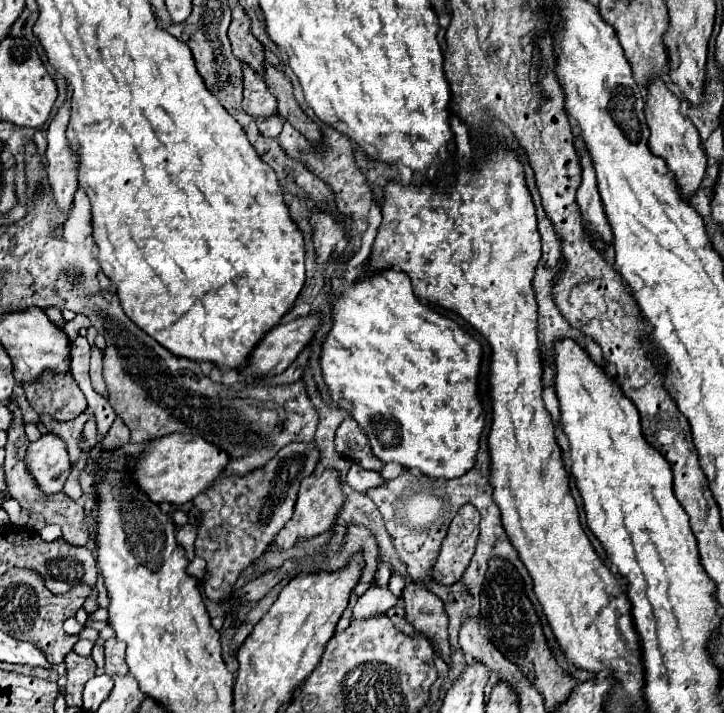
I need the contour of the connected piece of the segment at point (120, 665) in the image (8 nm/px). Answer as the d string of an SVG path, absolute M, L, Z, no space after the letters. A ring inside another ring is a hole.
M110 638L110 640L106 640L104 648L106 648L106 666L104 666L106 674L108 674L108 676L128 674L128 664L124 662L126 644L118 642L116 638Z

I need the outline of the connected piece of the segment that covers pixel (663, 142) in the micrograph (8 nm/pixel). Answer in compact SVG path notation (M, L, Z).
M654 76L654 80L650 80L650 84L648 84L648 98L646 98L646 120L648 120L648 128L650 128L648 146L650 146L650 150L656 156L662 156L666 160L668 168L676 176L676 182L680 184L682 196L688 200L688 196L698 190L698 186L700 186L700 182L704 178L706 154L702 150L698 130L682 114L682 106L680 104L682 104L680 98L672 90L668 90L666 82L662 82L656 76Z

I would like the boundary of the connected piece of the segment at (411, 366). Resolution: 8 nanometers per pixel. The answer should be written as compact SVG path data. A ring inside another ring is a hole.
M314 210L310 214L310 220L312 224L316 226L316 232L314 232L314 244L316 244L316 256L318 256L318 264L322 264L322 268L334 268L334 278L332 278L332 286L334 290L342 288L342 292L338 294L338 300L334 302L332 306L332 316L334 316L334 326L324 342L324 348L322 348L322 358L320 358L320 364L322 364L322 374L324 374L324 382L330 390L330 396L332 396L332 402L340 408L344 408L356 422L358 426L362 428L362 432L366 436L370 436L370 446L372 446L372 452L378 460L382 462L398 462L402 464L404 468L408 470L420 470L422 474L426 476L436 476L436 478L458 478L462 474L466 474L474 464L476 464L476 454L478 454L478 448L480 448L480 434L486 426L486 416L482 416L484 412L484 406L480 402L480 396L478 396L478 376L480 376L480 362L482 362L482 344L472 338L462 326L458 326L454 320L442 316L442 314L436 314L434 310L430 310L428 306L424 306L422 302L418 302L418 298L414 296L412 292L412 286L410 286L410 278L404 274L404 272L396 272L396 270L386 270L386 272L378 272L378 274L368 274L364 270L364 264L356 266L358 270L358 280L348 284L344 280L346 276L346 258L340 258L340 254L336 258L332 258L338 242L346 242L346 222L336 222L332 214L328 212L318 212Z

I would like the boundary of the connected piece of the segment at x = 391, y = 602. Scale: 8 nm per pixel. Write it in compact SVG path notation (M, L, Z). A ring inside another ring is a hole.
M370 586L354 606L354 618L370 618L388 612L398 606L398 598L390 592L388 586Z

